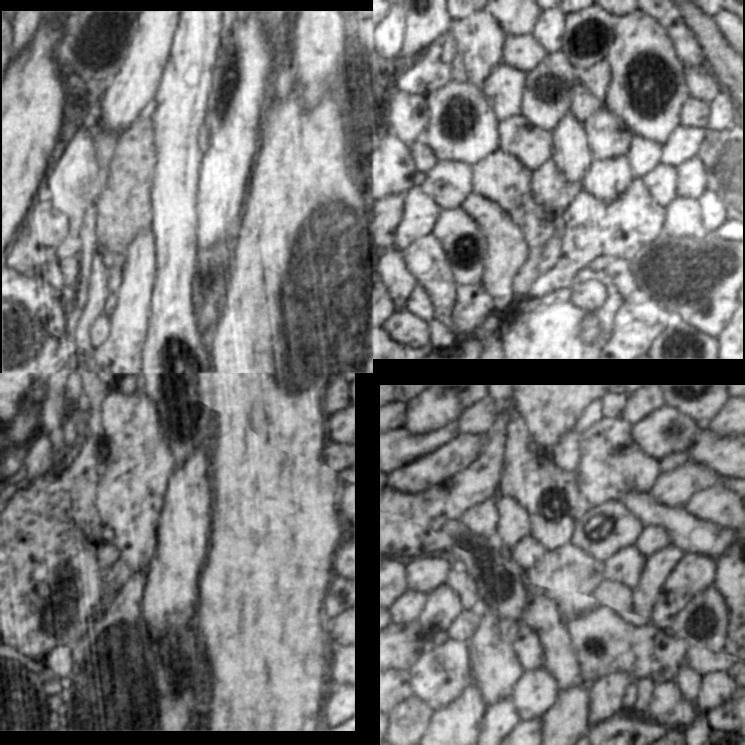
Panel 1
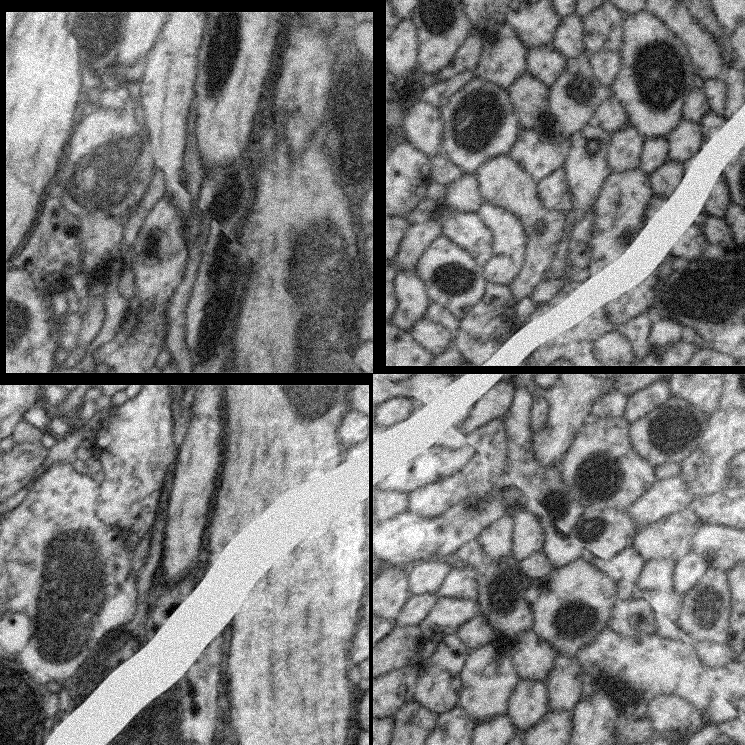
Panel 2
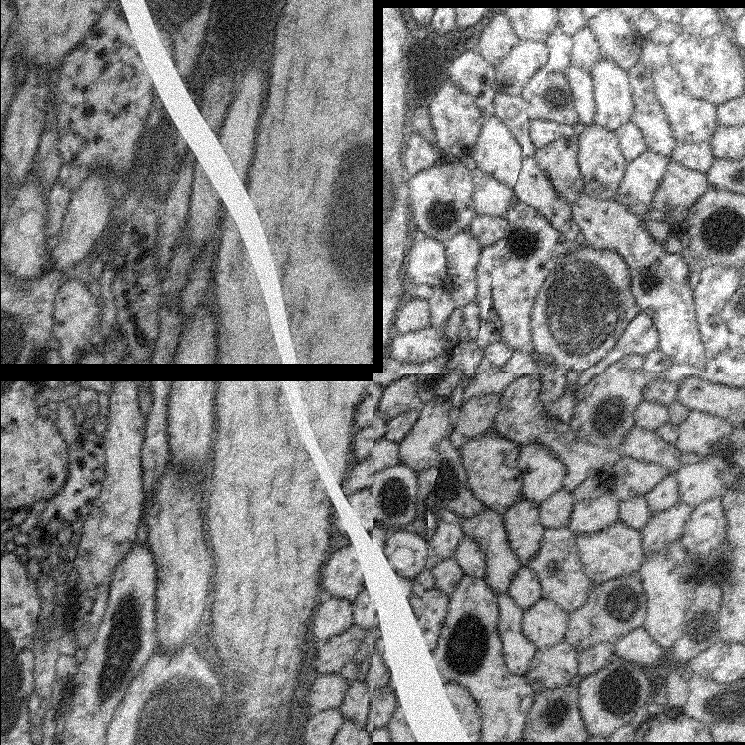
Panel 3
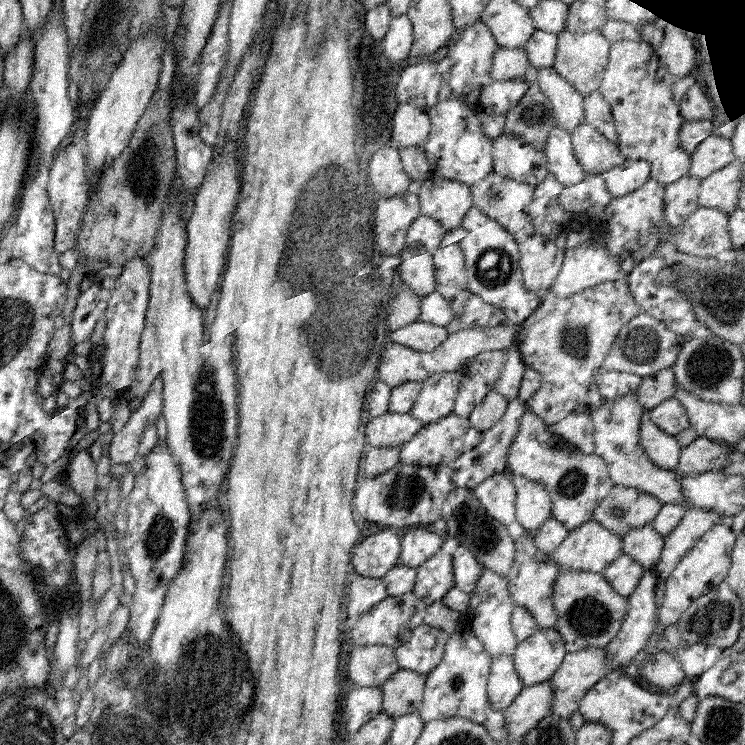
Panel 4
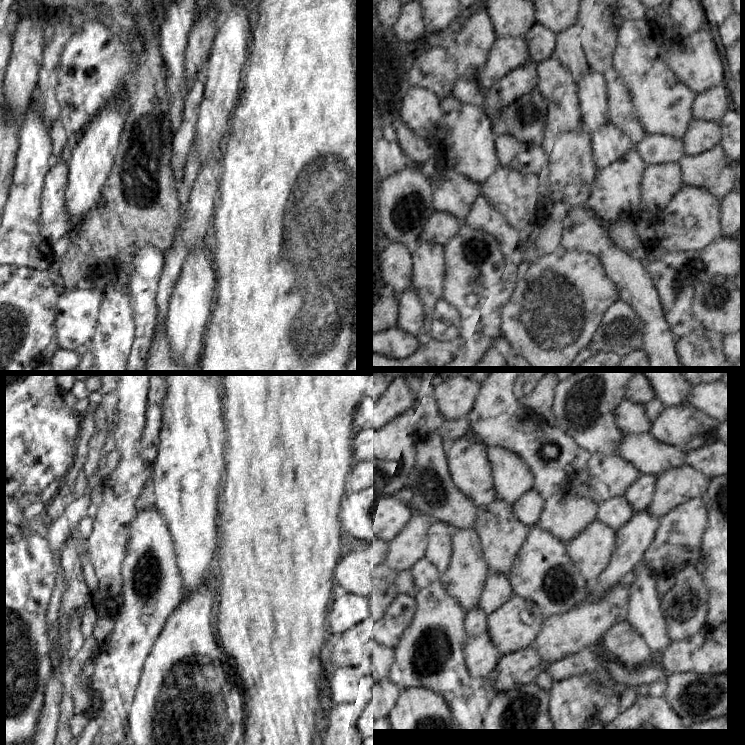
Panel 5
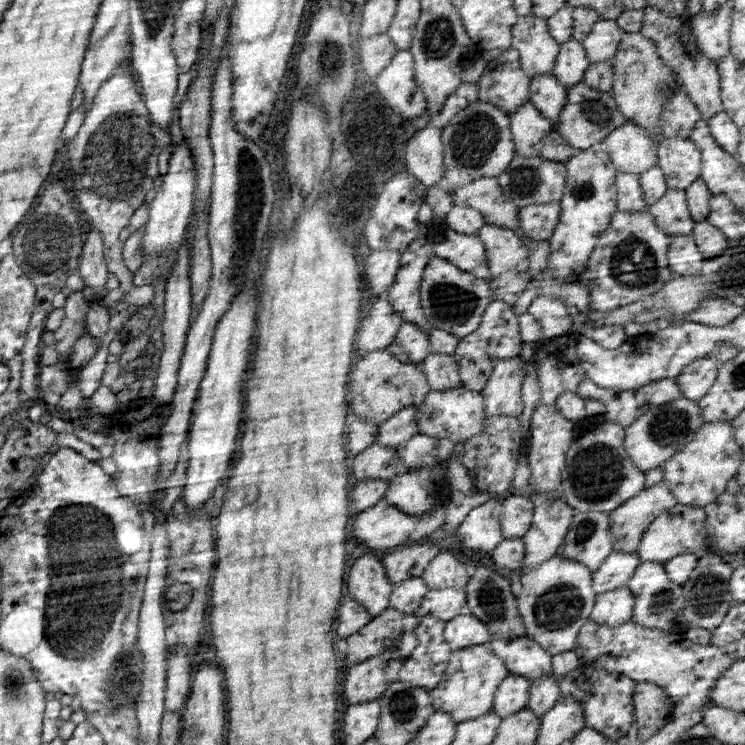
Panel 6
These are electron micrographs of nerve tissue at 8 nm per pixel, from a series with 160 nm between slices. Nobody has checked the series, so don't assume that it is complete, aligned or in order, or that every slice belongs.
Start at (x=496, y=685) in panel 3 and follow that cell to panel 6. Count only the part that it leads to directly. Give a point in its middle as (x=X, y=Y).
(x=440, y=732)

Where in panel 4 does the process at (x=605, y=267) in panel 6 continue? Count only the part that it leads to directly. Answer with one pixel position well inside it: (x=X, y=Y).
(x=622, y=179)

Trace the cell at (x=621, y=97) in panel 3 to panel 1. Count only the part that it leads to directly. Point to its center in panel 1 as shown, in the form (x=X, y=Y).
(x=610, y=137)

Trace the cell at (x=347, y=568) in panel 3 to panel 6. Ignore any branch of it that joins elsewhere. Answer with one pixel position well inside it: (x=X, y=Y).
(x=368, y=582)

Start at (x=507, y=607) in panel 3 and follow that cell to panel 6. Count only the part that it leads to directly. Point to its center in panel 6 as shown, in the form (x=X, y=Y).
(x=472, y=738)

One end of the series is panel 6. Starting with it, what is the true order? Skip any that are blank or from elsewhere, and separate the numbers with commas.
6, 2, 1, 4, 5, 3

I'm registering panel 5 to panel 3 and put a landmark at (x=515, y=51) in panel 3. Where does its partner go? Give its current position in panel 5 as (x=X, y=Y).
(x=491, y=40)

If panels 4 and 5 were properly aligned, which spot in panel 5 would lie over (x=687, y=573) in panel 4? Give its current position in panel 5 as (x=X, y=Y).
(x=660, y=549)

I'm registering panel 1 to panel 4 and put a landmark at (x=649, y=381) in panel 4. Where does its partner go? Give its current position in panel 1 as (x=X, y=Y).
(x=634, y=395)

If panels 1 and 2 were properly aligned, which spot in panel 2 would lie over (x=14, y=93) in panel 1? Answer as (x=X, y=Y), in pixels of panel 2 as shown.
(x=21, y=91)

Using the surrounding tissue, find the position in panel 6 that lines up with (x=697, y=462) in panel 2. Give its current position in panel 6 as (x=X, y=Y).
(x=696, y=460)

